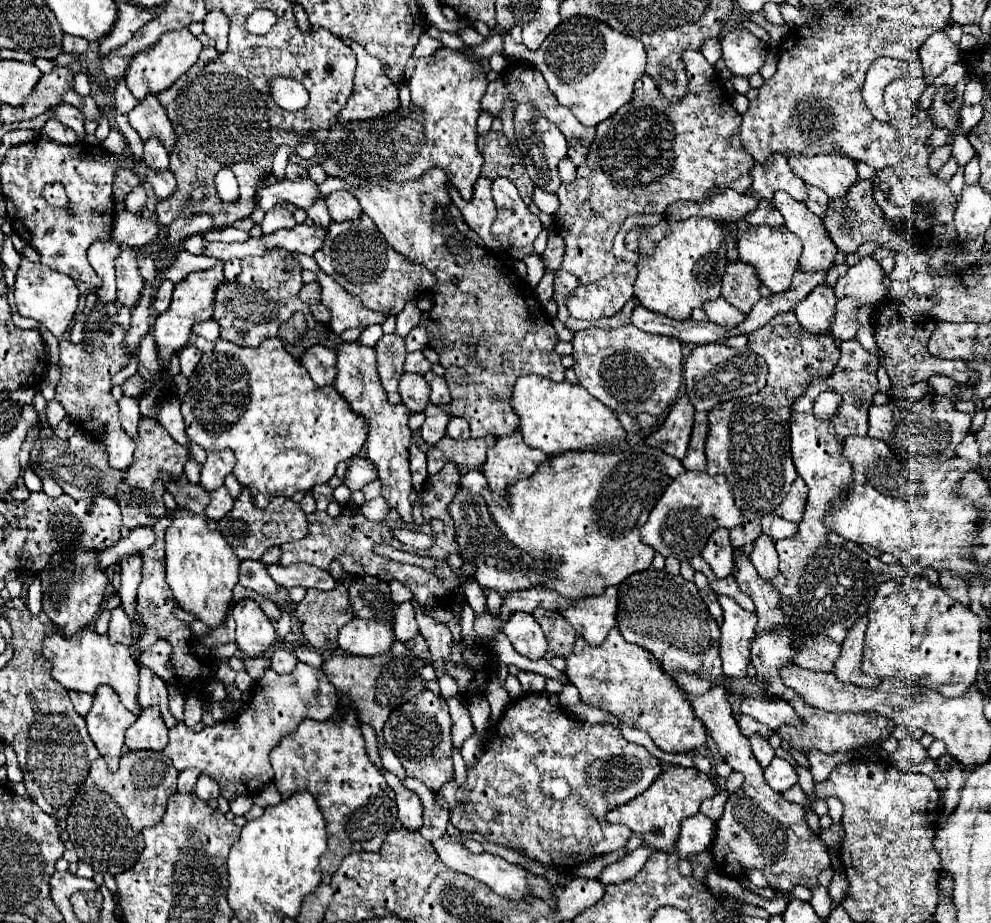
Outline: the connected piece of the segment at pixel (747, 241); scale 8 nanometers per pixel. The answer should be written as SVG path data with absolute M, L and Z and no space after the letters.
M749 226L741 236L739 236L739 258L745 260L747 264L755 266L759 272L761 282L771 290L771 292L783 292L789 288L793 272L799 268L799 256L801 256L801 240L789 232L785 226Z

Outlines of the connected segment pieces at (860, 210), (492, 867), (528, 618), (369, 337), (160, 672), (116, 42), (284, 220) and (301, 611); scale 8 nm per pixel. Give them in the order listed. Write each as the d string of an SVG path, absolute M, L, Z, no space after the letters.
M859 180L843 200L831 200L827 216L823 218L823 224L829 232L829 236L833 238L833 242L837 244L837 250L845 252L845 254L855 252L865 242L875 242L881 248L903 252L911 248L908 233L897 234L891 228L885 226L883 212L881 212L881 208L877 206L877 202L873 198L873 184L867 182L867 180Z
M439 838L433 842L433 848L437 852L437 856L443 860L443 864L455 872L461 872L461 874L467 874L483 884L487 884L495 894L499 896L505 896L505 898L511 898L511 900L521 900L523 896L531 894L529 886L527 886L527 870L523 866L515 866L515 864L509 864L507 860L495 856L495 854L489 854L489 852L481 852L481 854L473 854L469 852L465 846L457 844L457 842L447 842L445 838Z
M515 612L503 628L513 648L529 660L541 660L547 652L547 640L537 620L527 612Z
M369 326L369 328L365 328L365 330L361 332L361 336L357 338L357 342L373 348L373 346L375 346L375 344L381 340L381 336L383 336L381 326Z
M157 640L151 648L141 652L141 664L145 664L149 670L153 670L161 680L171 682L171 680L175 680L175 672L169 664L169 654L171 654L169 642Z
M119 2L119 18L117 18L111 34L101 40L99 54L107 56L111 50L125 44L131 38L131 34L137 32L149 20L153 20L153 14L149 10L137 8L137 6L127 4L127 2Z
M275 206L273 210L269 210L269 212L265 212L265 220L263 220L263 224L261 224L261 230L263 230L263 234L271 234L271 232L275 232L275 230L281 230L281 228L293 228L297 222L295 222L295 218L293 218L293 214L287 210L287 208L283 208L283 206Z
M339 584L331 592L307 590L295 608L295 620L309 646L319 650L337 648L339 628L345 626L347 620L353 620L347 588Z

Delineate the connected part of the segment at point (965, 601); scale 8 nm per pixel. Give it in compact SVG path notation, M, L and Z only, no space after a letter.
M949 572L941 574L941 588L945 588L945 592L962 605L969 606L971 604L966 582L959 580L959 578L953 578Z

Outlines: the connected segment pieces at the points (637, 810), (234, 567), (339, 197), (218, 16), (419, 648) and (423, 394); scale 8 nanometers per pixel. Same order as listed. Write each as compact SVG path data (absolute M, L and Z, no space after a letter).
M671 766L667 768L643 794L639 794L633 802L627 802L623 806L617 806L607 814L607 820L611 824L625 824L631 828L633 834L643 838L643 844L661 850L661 852L673 852L673 844L677 842L681 822L693 814L699 812L699 806L703 800L715 796L715 784L709 776L701 774L697 768L683 768L683 766Z
M177 508L169 518L171 526L165 532L167 584L183 610L195 612L201 622L215 628L225 620L233 598L233 586L239 582L237 554L233 554L233 548L229 548L225 538L221 538L217 520L183 508Z
M337 190L337 192L323 196L323 200L325 200L327 210L335 222L357 220L357 216L361 216L361 206L357 204L357 198L351 192Z
M209 12L205 16L205 34L209 38L215 40L215 48L217 52L225 52L227 50L227 34L229 34L229 20L225 20L227 16L223 12Z
M417 634L413 640L407 640L407 642L405 642L405 646L409 648L409 652L411 652L413 656L421 658L427 666L433 666L431 652L429 652L429 648L427 648L427 644L425 644L425 638L423 638L421 634Z
M403 374L399 380L399 394L409 412L421 412L429 402L429 384L421 374Z

